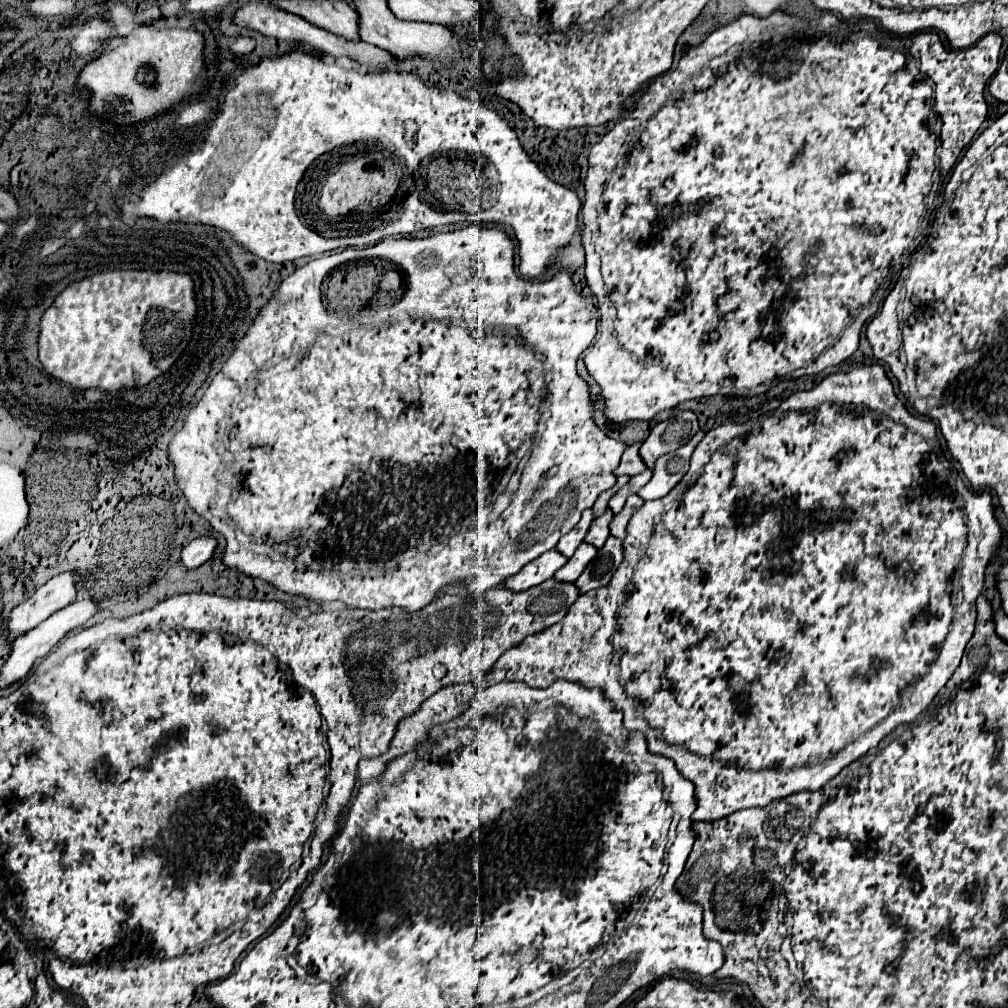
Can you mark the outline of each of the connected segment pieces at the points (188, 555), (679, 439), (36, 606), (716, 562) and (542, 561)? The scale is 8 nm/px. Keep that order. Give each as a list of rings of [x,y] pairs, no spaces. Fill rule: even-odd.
[[[212,536],[196,538],[188,546],[184,546],[182,556],[180,556],[180,562],[186,568],[190,568],[190,570],[192,568],[198,568],[198,566],[202,566],[212,556],[214,548],[216,548],[216,538],[212,538]]]
[[[678,412],[674,418],[658,422],[650,430],[648,438],[640,446],[640,458],[648,468],[652,468],[658,456],[674,452],[676,448],[686,444],[698,430],[700,426],[694,412]]]
[[[64,572],[50,578],[28,600],[18,604],[8,616],[8,644],[36,628],[48,616],[76,600],[76,574]]]
[[[880,364],[866,365],[864,368],[858,368],[858,370],[850,370],[850,372],[834,372],[834,374],[830,374],[830,376],[826,376],[818,386],[814,386],[810,392],[796,392],[796,394],[792,394],[786,402],[782,402],[782,406],[776,410],[776,412],[772,412],[770,416],[762,416],[762,418],[758,418],[758,420],[750,420],[750,422],[744,422],[744,424],[724,424],[724,426],[718,426],[718,428],[712,428],[710,432],[706,432],[706,436],[702,438],[702,442],[696,446],[696,450],[694,450],[694,454],[692,454],[692,460],[690,460],[690,470],[686,472],[686,476],[664,496],[664,498],[660,498],[660,500],[652,500],[652,502],[644,502],[634,514],[632,514],[632,518],[630,518],[630,522],[628,522],[628,536],[624,538],[624,560],[622,560],[622,564],[620,564],[620,568],[618,568],[618,572],[612,576],[612,580],[610,580],[610,584],[608,586],[604,586],[604,588],[598,588],[598,590],[592,590],[592,592],[588,592],[588,594],[582,594],[574,604],[572,604],[572,608],[570,608],[570,612],[564,616],[564,620],[560,620],[560,622],[556,622],[556,624],[552,624],[550,628],[546,628],[544,632],[538,632],[536,634],[536,640],[532,640],[532,648],[534,648],[534,642],[536,642],[536,648],[538,648],[538,666],[540,666],[540,674],[542,674],[542,668],[548,672],[548,676],[550,678],[538,678],[538,680],[532,680],[532,678],[510,678],[510,680],[502,680],[502,681],[517,681],[524,682],[528,686],[532,688],[547,688],[552,684],[552,682],[556,682],[556,680],[560,680],[560,678],[564,678],[564,680],[570,680],[570,682],[580,682],[580,684],[584,684],[584,686],[602,686],[604,688],[604,692],[608,694],[608,700],[612,700],[618,708],[622,708],[624,710],[624,726],[626,728],[634,728],[634,730],[640,730],[640,732],[644,732],[646,734],[646,740],[648,740],[648,750],[650,752],[654,752],[654,754],[662,754],[662,756],[666,756],[666,758],[672,758],[674,762],[676,762],[676,768],[680,770],[680,774],[684,774],[684,778],[688,778],[690,782],[694,782],[694,786],[696,786],[696,800],[698,800],[698,808],[696,808],[696,812],[692,814],[692,818],[698,822],[698,820],[720,820],[720,818],[726,818],[726,816],[730,816],[730,814],[734,814],[734,812],[738,812],[738,810],[744,810],[744,808],[754,808],[754,806],[766,806],[766,804],[770,804],[772,800],[780,800],[780,798],[786,798],[786,796],[790,796],[790,794],[794,794],[794,792],[802,792],[802,790],[820,790],[830,778],[834,778],[842,768],[846,768],[848,764],[852,764],[854,760],[858,760],[858,758],[862,758],[870,748],[876,748],[878,746],[878,742],[886,736],[886,734],[890,734],[896,726],[900,726],[900,724],[906,724],[906,722],[914,722],[916,718],[918,718],[918,714],[922,714],[930,704],[932,704],[932,700],[934,700],[934,696],[938,694],[938,690],[948,682],[948,678],[952,676],[952,672],[954,672],[954,668],[958,668],[958,664],[960,664],[960,658],[962,658],[962,652],[964,652],[964,646],[966,646],[966,642],[972,638],[972,632],[974,632],[974,624],[976,624],[976,598],[980,596],[980,592],[982,592],[982,586],[984,586],[984,568],[986,568],[986,564],[990,562],[990,558],[998,552],[998,548],[1000,548],[1000,540],[1002,540],[1002,532],[1000,532],[1000,526],[998,526],[998,522],[996,522],[996,518],[994,518],[994,510],[992,510],[992,500],[990,500],[990,492],[984,488],[984,490],[980,490],[980,492],[966,492],[966,496],[964,496],[964,500],[960,500],[960,494],[966,490],[966,484],[962,482],[962,478],[958,476],[958,470],[954,468],[954,464],[952,462],[948,462],[946,458],[944,458],[944,452],[942,452],[942,448],[940,448],[940,442],[938,442],[938,436],[936,436],[936,426],[931,421],[922,420],[922,418],[916,418],[916,416],[912,416],[910,412],[902,412],[900,408],[896,408],[896,406],[904,406],[902,404],[902,400],[900,398],[896,398],[896,394],[894,394],[894,386],[892,386],[891,381],[887,377],[884,368]],[[792,504],[792,508],[796,510],[794,512],[794,522],[788,522],[788,534],[782,534],[782,530],[784,530],[784,512],[778,512],[778,510],[782,510],[782,508],[776,508],[776,506],[790,506]],[[778,518],[782,518],[782,522],[780,522],[780,532],[776,532],[776,520]],[[614,630],[616,630],[616,642],[614,642],[614,646],[618,648],[618,654],[620,654],[620,660],[618,660],[618,654],[614,652],[614,646],[612,646],[612,642],[610,642],[610,638],[612,638],[612,634],[614,634]]]
[[[548,550],[542,556],[538,556],[536,560],[528,562],[516,576],[510,576],[508,580],[504,580],[504,588],[510,592],[522,592],[528,590],[536,584],[542,584],[544,580],[552,578],[554,572],[566,562],[566,558],[556,552],[556,550]]]

